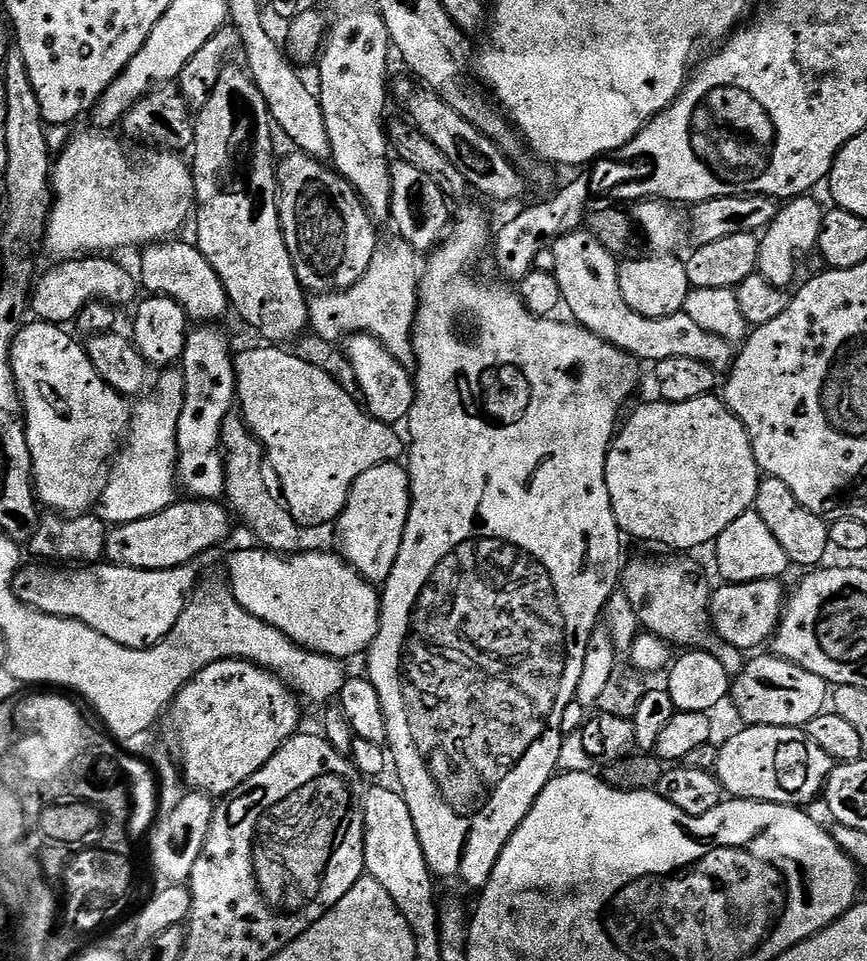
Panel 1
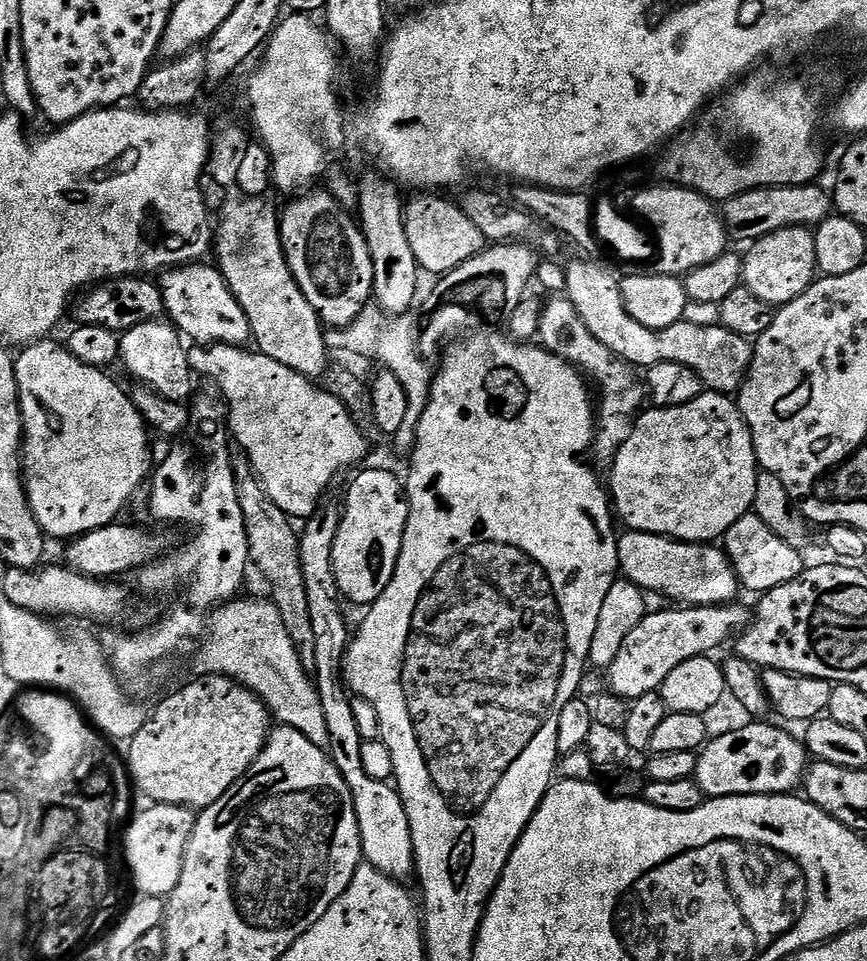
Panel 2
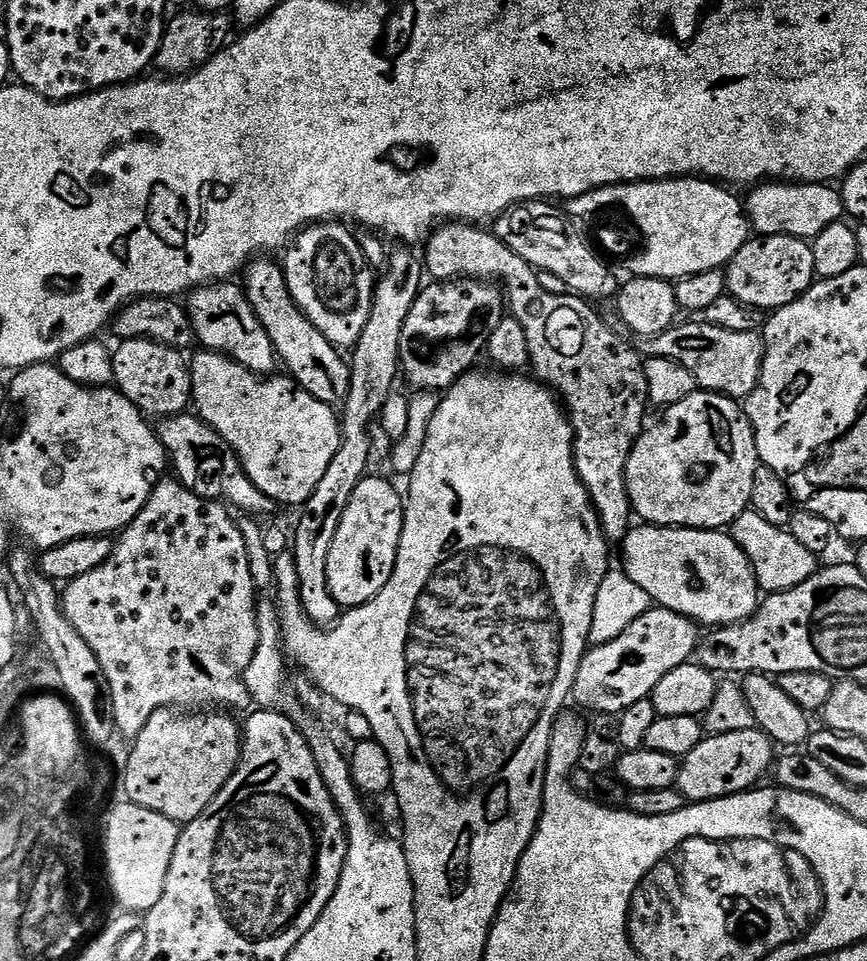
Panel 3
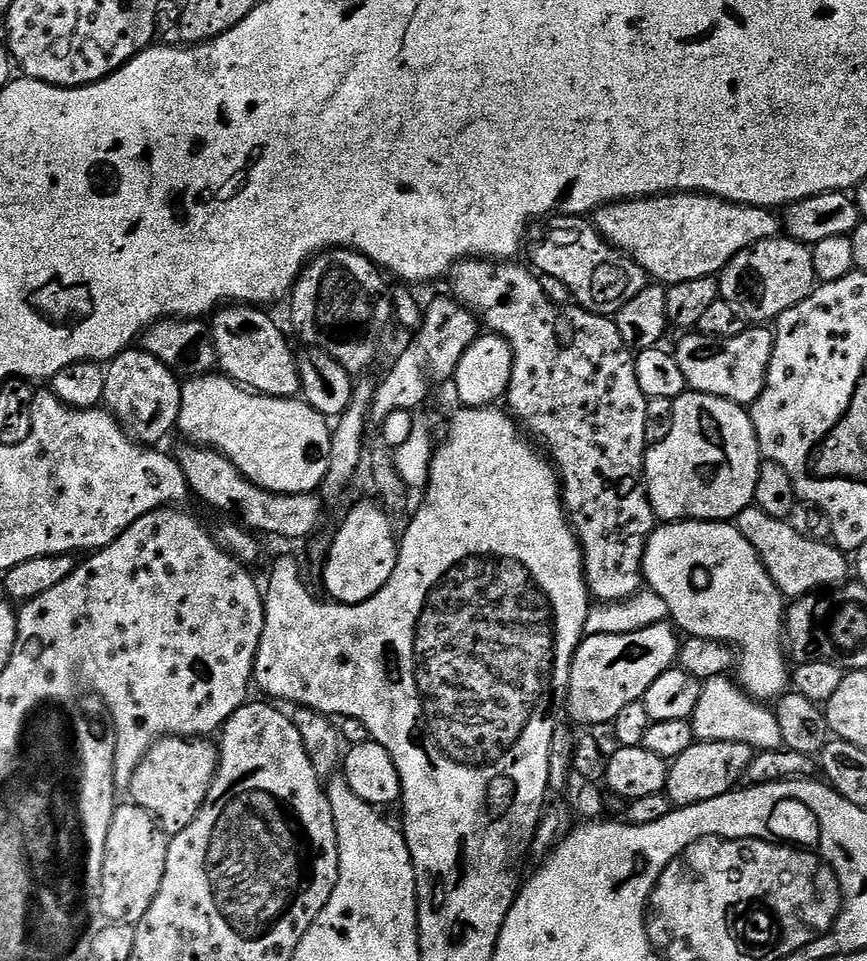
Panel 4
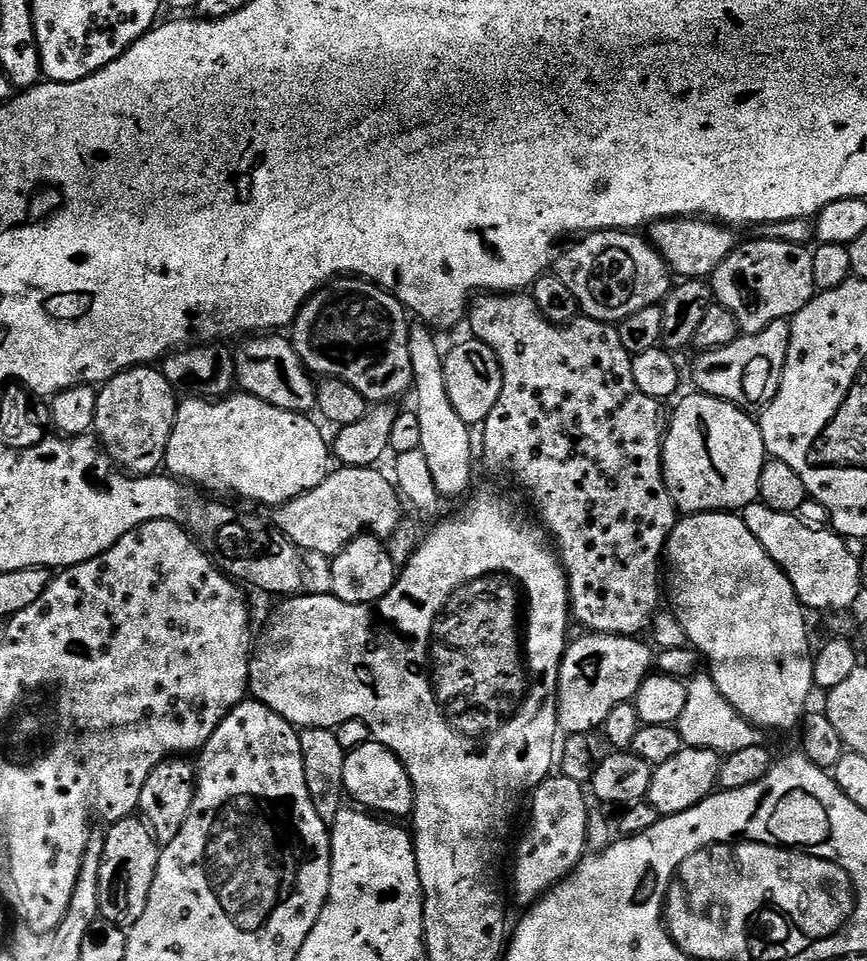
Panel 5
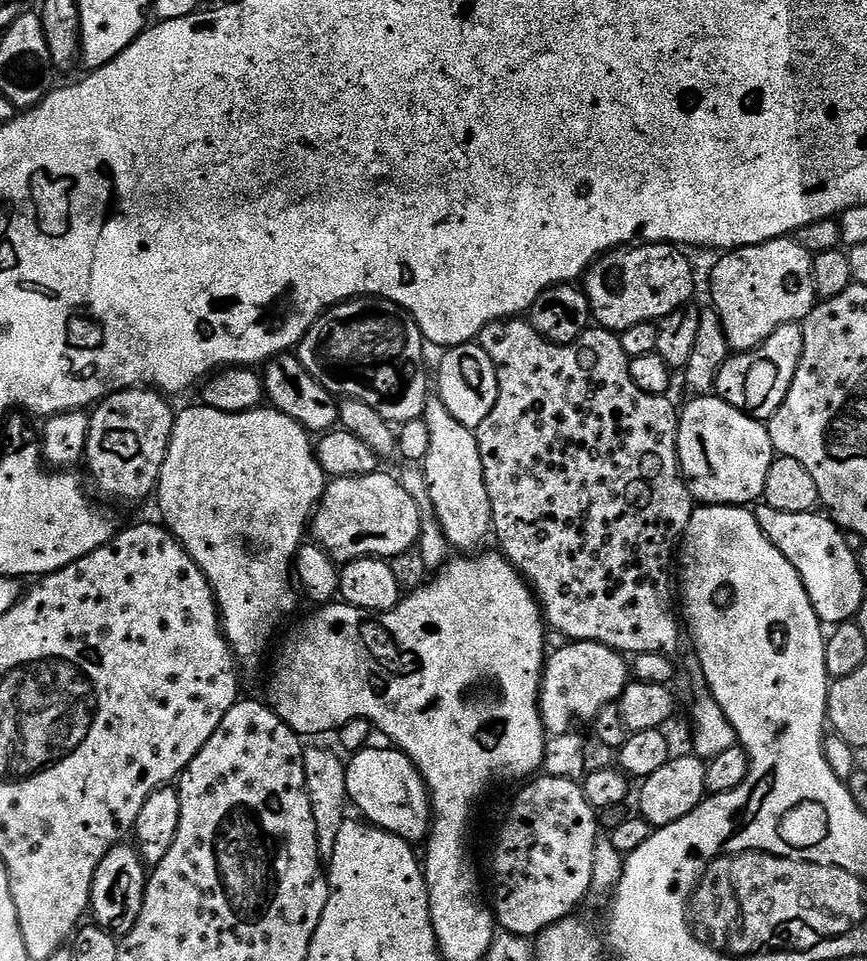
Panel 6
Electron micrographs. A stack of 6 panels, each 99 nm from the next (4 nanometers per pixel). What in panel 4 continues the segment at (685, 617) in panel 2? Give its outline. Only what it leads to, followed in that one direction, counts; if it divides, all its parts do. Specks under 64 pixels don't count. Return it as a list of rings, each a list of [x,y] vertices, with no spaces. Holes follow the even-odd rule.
[[[665,622],[652,626],[646,626],[645,629],[640,629],[634,633],[622,633],[622,634],[610,634],[609,636],[590,636],[585,635],[581,640],[578,647],[576,647],[576,653],[572,659],[572,665],[570,666],[570,682],[568,683],[568,690],[566,693],[566,701],[568,700],[568,712],[577,720],[580,724],[594,724],[593,726],[608,726],[611,725],[612,719],[618,714],[618,710],[622,710],[625,706],[630,706],[630,702],[638,702],[644,699],[646,690],[650,690],[650,686],[654,686],[654,682],[657,678],[662,678],[662,674],[666,674],[676,664],[676,655],[680,653],[681,641],[678,637],[678,632],[671,623]]]

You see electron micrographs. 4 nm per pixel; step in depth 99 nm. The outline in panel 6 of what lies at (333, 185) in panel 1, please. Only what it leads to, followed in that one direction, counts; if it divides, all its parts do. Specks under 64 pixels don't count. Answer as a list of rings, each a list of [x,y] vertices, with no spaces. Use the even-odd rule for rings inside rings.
[[[365,296],[326,308],[300,339],[298,355],[304,369],[327,392],[366,402],[384,420],[399,426],[424,414],[430,395],[424,348],[424,335],[405,308],[379,296]]]

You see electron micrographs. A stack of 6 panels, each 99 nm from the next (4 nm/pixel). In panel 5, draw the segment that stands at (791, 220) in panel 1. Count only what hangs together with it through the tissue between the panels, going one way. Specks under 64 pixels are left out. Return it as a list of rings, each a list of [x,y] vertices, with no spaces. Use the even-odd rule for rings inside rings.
[[[755,238],[749,244],[741,243],[716,267],[710,277],[715,303],[726,306],[730,314],[740,324],[740,331],[744,334],[761,332],[770,322],[788,320],[796,315],[802,306],[806,306],[816,295],[818,289],[814,282],[814,262],[812,252],[803,244],[791,244],[776,240]]]

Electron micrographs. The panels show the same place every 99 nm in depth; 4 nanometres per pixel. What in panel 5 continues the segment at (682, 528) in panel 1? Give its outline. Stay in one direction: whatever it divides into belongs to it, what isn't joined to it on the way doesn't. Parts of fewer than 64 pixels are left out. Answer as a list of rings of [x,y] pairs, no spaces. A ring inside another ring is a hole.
[[[695,394],[688,396],[676,408],[672,425],[667,425],[662,436],[662,455],[664,457],[664,481],[668,493],[677,509],[684,514],[698,512],[730,512],[743,510],[747,504],[757,503],[760,495],[762,466],[766,459],[764,439],[759,423],[752,420],[747,411],[737,408],[713,396]]]

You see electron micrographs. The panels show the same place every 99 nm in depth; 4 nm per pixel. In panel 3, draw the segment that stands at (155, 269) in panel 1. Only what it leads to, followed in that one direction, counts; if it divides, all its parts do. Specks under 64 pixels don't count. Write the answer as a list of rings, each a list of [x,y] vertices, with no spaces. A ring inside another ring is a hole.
[[[231,281],[213,282],[195,288],[187,295],[186,307],[192,328],[197,337],[204,340],[203,347],[214,352],[223,352],[244,368],[257,374],[272,374],[277,371],[278,357],[266,326],[253,310],[252,303],[241,285]]]

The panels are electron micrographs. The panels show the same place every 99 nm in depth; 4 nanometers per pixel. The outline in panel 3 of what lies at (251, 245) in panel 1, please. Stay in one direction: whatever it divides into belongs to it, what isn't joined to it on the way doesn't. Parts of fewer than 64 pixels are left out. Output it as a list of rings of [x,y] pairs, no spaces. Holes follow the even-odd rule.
[[[256,258],[247,265],[243,273],[242,287],[252,303],[253,310],[270,334],[276,355],[289,368],[291,379],[295,380],[314,398],[323,404],[339,405],[348,395],[350,368],[338,351],[306,318],[306,314],[294,302],[284,277],[284,269],[272,258]]]

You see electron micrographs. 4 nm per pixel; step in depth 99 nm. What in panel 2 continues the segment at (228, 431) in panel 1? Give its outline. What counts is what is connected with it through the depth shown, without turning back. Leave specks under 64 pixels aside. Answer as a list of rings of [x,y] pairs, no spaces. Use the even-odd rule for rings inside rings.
[[[237,459],[234,467],[238,506],[242,506],[242,518],[246,522],[249,561],[266,578],[272,592],[270,599],[278,606],[283,626],[289,631],[290,640],[294,642],[302,668],[308,676],[314,678],[317,674],[316,639],[312,629],[310,606],[308,606],[308,596],[299,558],[299,533],[297,529],[294,530],[293,521],[289,516],[268,497],[247,459]]]

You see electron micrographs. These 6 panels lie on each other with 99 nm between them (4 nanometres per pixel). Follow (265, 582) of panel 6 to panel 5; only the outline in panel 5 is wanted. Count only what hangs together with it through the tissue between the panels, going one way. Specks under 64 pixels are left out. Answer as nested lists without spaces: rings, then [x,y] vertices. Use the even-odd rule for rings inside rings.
[[[233,394],[223,400],[184,398],[176,410],[163,467],[177,480],[193,486],[208,489],[217,484],[256,504],[288,504],[314,490],[330,471],[329,441],[324,441],[312,418],[302,412],[276,408],[247,394]]]

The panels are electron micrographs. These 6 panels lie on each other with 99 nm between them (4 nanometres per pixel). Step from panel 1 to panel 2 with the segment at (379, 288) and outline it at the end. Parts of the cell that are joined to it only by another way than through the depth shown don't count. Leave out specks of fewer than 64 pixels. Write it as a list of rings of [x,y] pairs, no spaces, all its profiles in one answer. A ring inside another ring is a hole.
[[[379,311],[371,312],[360,316],[346,328],[329,331],[326,336],[328,347],[332,350],[349,348],[352,352],[380,351],[380,360],[388,367],[385,369],[394,378],[398,378],[398,382],[402,382],[402,390],[406,390],[406,419],[402,421],[402,426],[398,426],[398,430],[394,433],[394,440],[396,440],[397,450],[408,454],[416,447],[418,422],[422,422],[422,414],[430,398],[434,372],[433,369],[428,369],[429,361],[425,359],[418,347],[417,333],[396,332],[394,325],[383,324],[380,321]]]

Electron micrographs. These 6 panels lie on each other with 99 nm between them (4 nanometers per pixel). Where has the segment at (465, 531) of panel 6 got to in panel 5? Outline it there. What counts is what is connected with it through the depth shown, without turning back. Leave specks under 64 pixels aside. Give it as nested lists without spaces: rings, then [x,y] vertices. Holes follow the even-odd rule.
[[[414,322],[409,325],[412,396],[416,398],[414,411],[421,426],[420,450],[432,472],[432,478],[441,497],[460,496],[470,486],[472,474],[472,438],[470,426],[456,412],[445,377],[444,356],[434,338],[435,333],[427,324]]]

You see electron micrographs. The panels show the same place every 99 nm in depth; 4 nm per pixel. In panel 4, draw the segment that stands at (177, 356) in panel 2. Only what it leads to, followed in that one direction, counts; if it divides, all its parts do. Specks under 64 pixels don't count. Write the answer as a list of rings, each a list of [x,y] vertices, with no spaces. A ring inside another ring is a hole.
[[[133,346],[128,351],[115,356],[104,373],[106,390],[104,404],[107,411],[132,437],[133,441],[145,446],[159,445],[159,440],[167,438],[180,422],[181,381],[158,358]]]

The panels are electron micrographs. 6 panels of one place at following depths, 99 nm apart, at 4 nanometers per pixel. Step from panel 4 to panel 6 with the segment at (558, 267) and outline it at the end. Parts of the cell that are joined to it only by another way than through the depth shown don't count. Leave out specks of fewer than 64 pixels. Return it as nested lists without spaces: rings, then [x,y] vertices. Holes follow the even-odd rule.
[[[647,242],[605,252],[582,277],[582,291],[588,297],[595,323],[619,334],[630,326],[665,320],[683,304],[693,303],[696,272],[687,254],[674,244]]]

